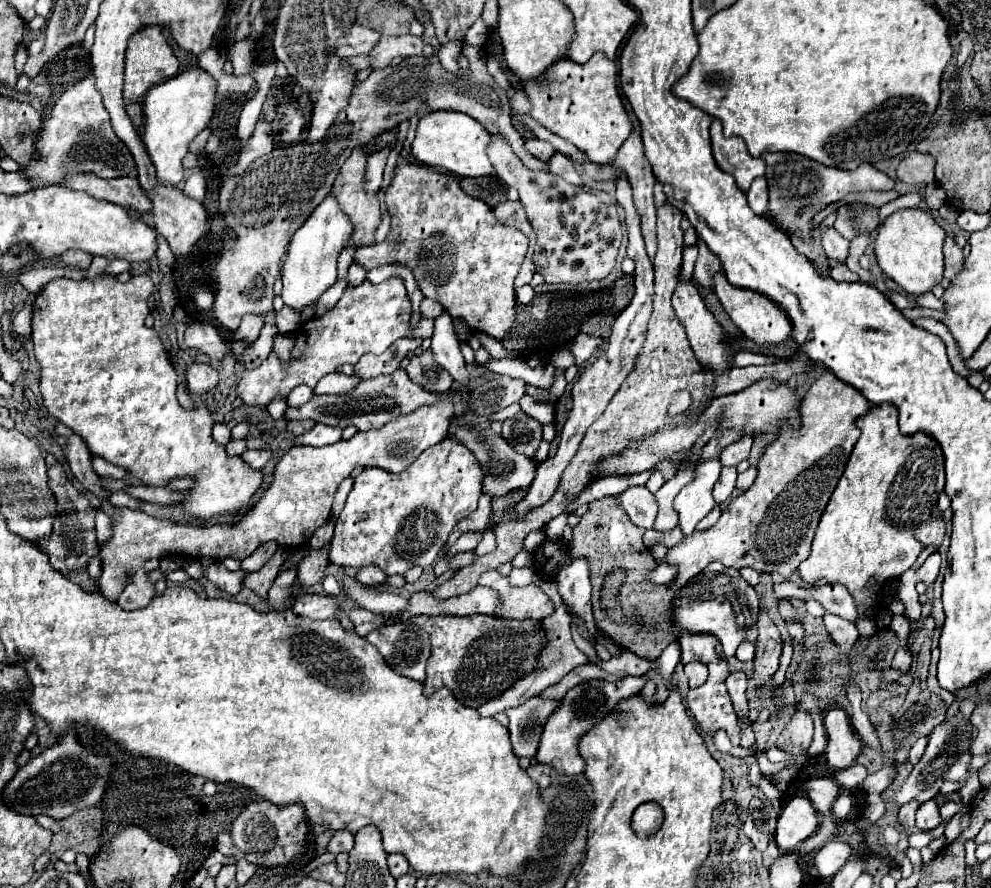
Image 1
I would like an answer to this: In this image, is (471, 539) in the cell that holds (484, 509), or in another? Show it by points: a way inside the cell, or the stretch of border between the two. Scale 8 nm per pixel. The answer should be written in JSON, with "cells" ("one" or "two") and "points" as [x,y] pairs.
{"cells":"two","points":[[447,547],[453,547],[455,545],[455,542],[466,533],[481,532]]}

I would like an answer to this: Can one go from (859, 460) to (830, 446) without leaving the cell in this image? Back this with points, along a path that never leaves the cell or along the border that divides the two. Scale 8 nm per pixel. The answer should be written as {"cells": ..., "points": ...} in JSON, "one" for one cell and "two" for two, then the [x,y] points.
{"cells":"two","points":[[833,492],[840,477],[844,474],[844,469],[849,461],[852,449],[860,438],[861,431],[858,429],[856,421],[861,417]]}

